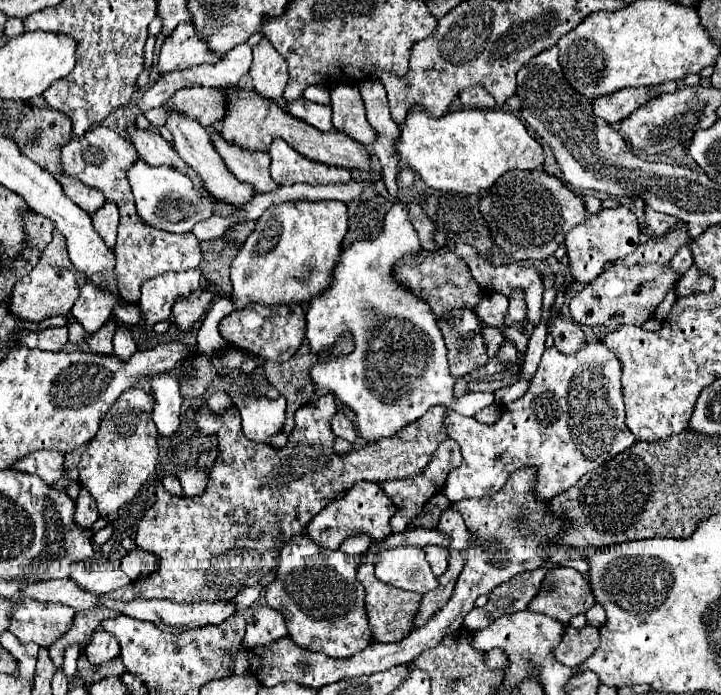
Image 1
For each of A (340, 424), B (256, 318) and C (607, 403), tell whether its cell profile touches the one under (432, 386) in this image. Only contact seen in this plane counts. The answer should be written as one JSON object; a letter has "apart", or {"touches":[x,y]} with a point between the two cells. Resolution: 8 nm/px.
{"A":{"touches":[356,428]},"B":{"touches":[305,322]},"C":{"touches":[461,413]}}

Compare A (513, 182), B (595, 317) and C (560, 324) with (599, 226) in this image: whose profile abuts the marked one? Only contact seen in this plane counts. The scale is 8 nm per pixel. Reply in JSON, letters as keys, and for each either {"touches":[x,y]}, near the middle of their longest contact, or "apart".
{"A":{"touches":[573,227]},"B":{"touches":[599,273]},"C":"apart"}

